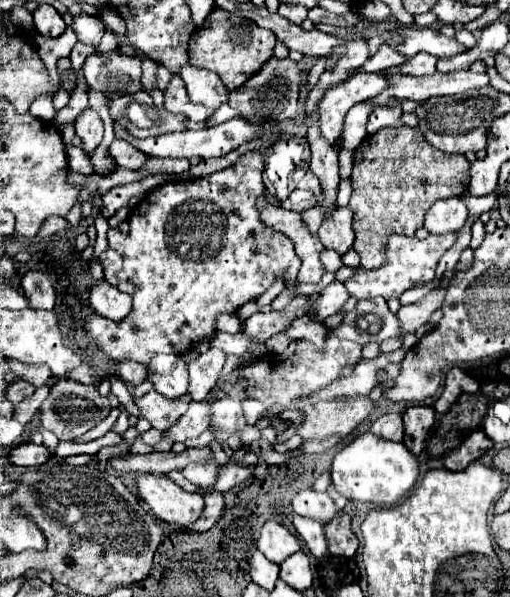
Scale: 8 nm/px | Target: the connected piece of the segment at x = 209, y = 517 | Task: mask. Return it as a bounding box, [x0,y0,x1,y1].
[192,493,226,533]

